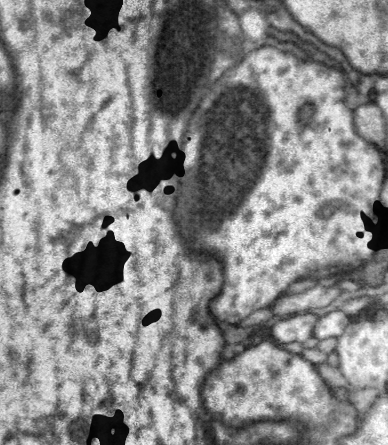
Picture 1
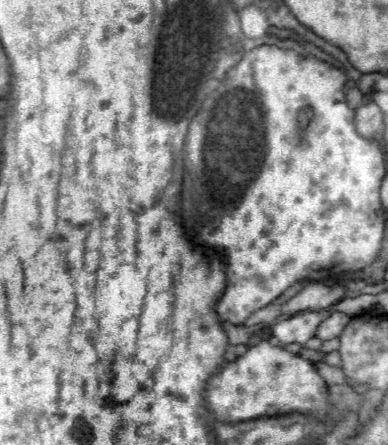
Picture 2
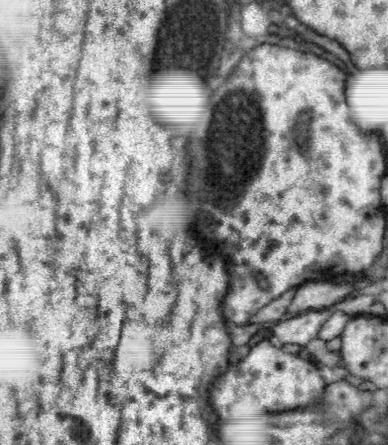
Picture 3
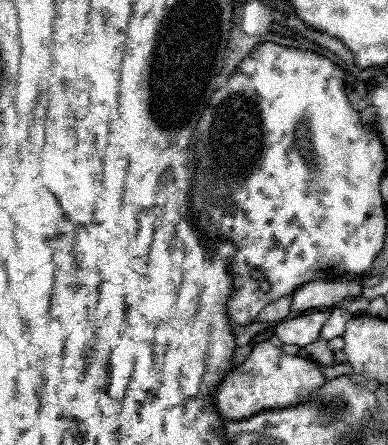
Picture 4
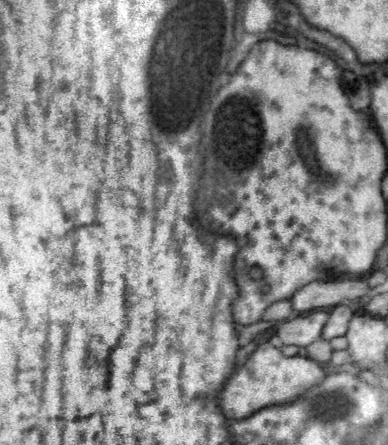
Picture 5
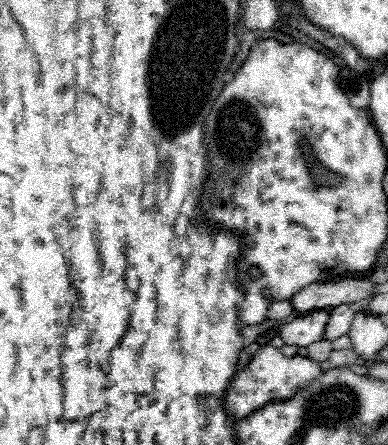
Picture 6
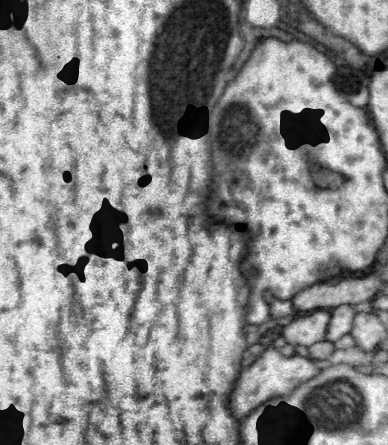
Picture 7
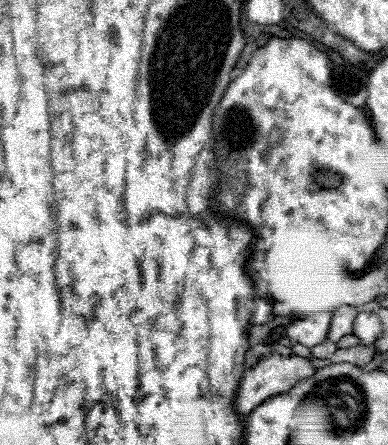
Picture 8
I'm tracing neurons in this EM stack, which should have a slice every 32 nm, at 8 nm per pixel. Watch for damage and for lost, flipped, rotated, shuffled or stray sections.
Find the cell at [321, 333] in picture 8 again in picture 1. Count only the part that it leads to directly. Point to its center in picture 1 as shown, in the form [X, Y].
[299, 328]

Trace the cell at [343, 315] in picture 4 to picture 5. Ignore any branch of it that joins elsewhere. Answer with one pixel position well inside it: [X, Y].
[337, 324]

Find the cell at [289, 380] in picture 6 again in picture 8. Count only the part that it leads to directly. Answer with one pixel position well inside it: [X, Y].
[273, 375]

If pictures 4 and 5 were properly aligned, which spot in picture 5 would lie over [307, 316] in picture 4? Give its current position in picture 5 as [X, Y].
[307, 316]

